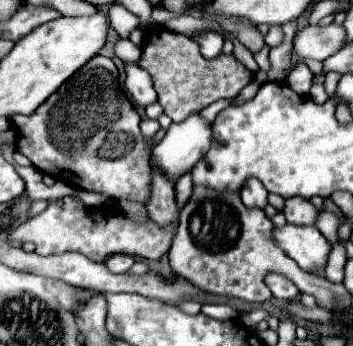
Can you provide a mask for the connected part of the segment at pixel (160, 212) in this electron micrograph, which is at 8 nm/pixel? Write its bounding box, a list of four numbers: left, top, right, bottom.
[146,167,178,227]

